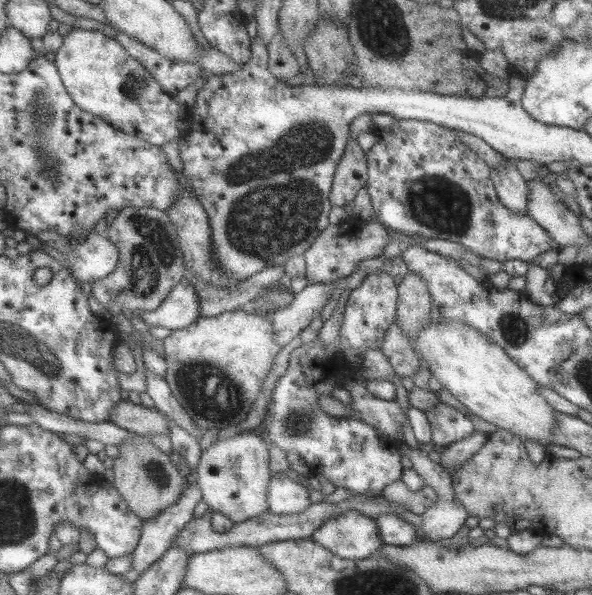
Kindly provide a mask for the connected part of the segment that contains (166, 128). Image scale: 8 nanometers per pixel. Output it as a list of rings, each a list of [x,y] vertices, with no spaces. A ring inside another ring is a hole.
[[[72,28],[55,55],[66,88],[78,106],[119,130],[165,146],[183,132],[178,130],[180,102],[166,92],[150,71],[117,38],[96,30]]]

